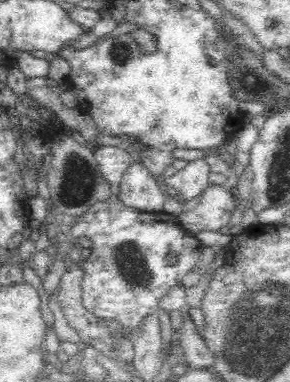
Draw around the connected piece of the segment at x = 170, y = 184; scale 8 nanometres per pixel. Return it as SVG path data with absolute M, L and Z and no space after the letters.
M202 159L189 162L185 168L167 178L165 185L175 193L185 209L185 203L195 201L211 185L208 167Z

